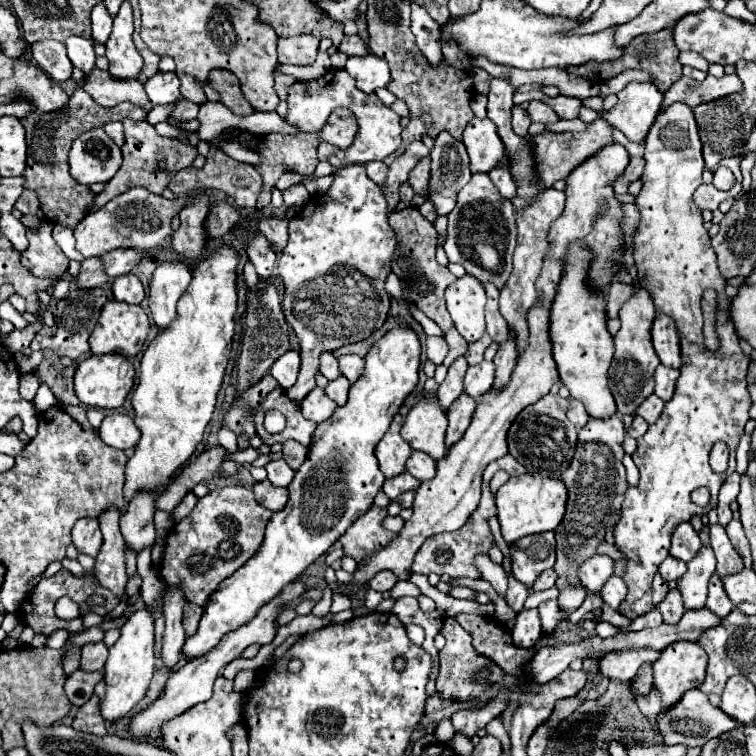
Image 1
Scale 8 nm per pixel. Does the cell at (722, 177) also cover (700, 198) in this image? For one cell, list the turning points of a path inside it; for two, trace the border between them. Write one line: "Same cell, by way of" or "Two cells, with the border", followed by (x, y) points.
Two cells, with the border (712, 183), (719, 190), (729, 191), (735, 186), (736, 182)

